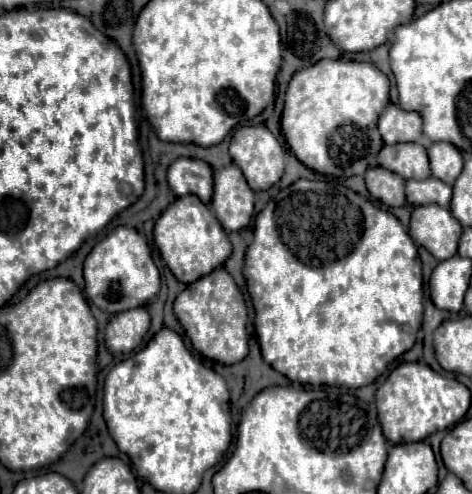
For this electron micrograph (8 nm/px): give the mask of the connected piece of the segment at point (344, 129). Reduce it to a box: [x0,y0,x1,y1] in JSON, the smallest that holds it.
[281,59,389,177]

